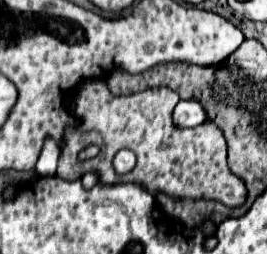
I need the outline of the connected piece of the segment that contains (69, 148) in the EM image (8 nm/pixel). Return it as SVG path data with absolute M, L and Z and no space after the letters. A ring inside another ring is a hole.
M84 81L78 87L78 97L74 97L74 113L82 117L82 125L66 133L58 163L58 177L76 181L92 169L102 185L138 183L154 197L164 193L174 201L212 199L228 207L240 207L246 201L246 187L228 169L228 145L224 133L210 121L204 121L196 129L180 129L174 125L172 111L178 101L178 93L166 87L146 89L128 97L112 97L106 81ZM88 145L96 145L100 153L92 159L78 161L76 155ZM120 149L132 149L138 157L136 167L126 175L116 175L112 167L112 159Z

